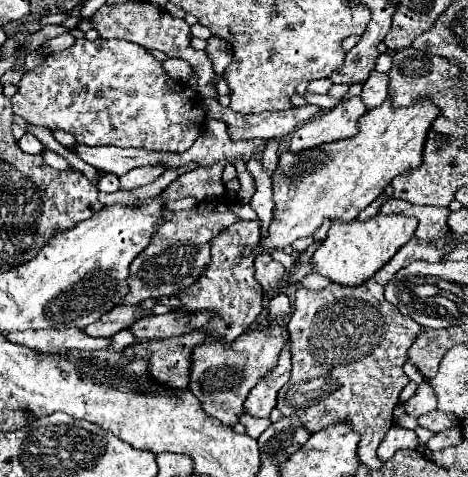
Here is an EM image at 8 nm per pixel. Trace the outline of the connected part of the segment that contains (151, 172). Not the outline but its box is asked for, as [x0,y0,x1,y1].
[119,165,165,189]

